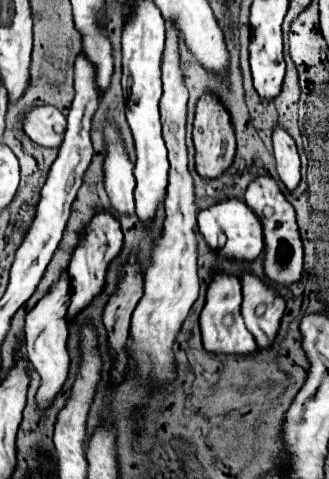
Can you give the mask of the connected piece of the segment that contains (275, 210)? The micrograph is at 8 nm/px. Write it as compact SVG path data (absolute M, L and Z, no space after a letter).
M256 177L244 195L244 201L250 205L250 209L260 217L262 225L264 225L264 271L266 275L276 281L276 283L296 283L302 275L302 257L304 257L304 249L302 249L302 239L298 233L298 225L296 225L296 215L294 215L294 207L290 205L290 201L284 197L284 193L280 191L278 183L268 177Z

